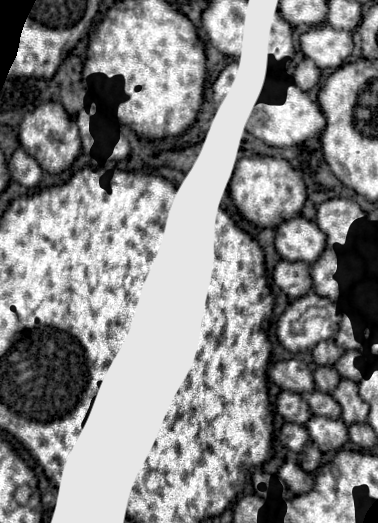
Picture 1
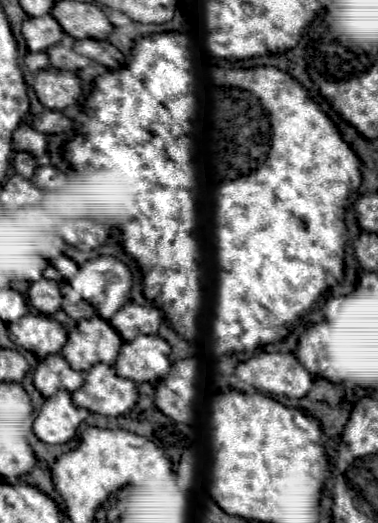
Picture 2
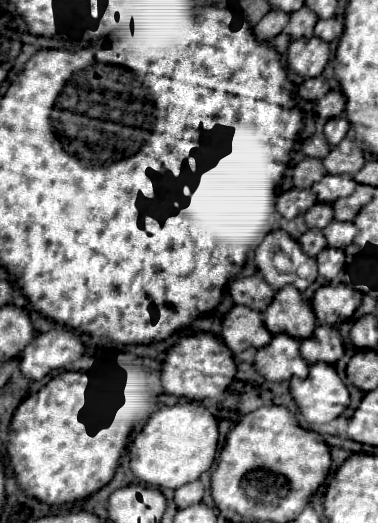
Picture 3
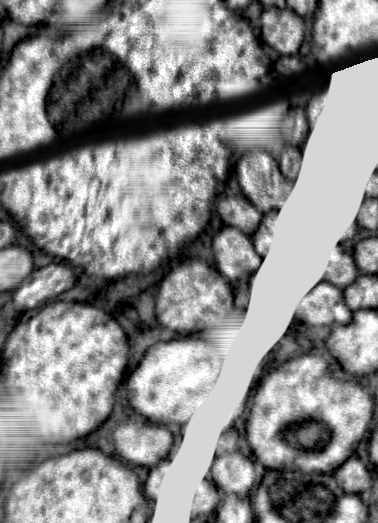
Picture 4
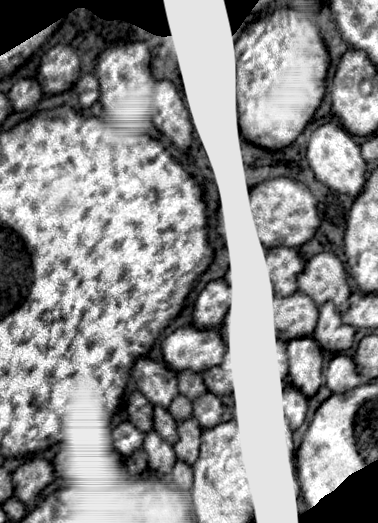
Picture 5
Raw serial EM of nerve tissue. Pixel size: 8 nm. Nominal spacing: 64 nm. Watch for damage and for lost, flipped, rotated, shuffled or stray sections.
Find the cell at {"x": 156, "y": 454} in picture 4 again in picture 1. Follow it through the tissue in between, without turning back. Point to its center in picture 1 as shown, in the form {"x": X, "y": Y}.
{"x": 236, "y": 26}

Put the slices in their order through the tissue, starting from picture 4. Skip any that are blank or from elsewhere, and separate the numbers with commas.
4, 3, 2, 1, 5

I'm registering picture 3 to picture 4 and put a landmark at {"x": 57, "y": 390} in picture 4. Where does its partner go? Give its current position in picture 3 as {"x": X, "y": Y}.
{"x": 61, "y": 458}

